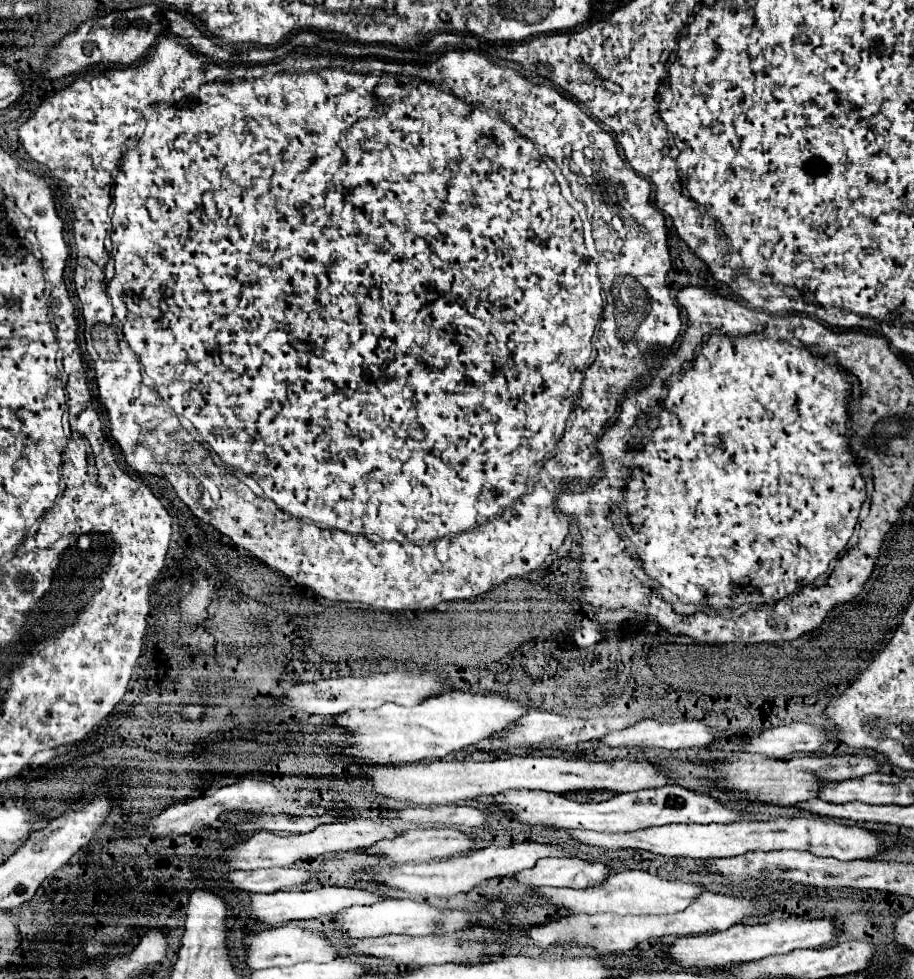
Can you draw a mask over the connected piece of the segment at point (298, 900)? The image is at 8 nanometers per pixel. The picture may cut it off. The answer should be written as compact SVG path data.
M323 886L311 892L271 892L271 894L253 894L251 896L251 910L249 918L271 924L283 926L285 922L309 920L309 918L331 918L339 910L355 906L355 904L373 904L373 900L383 900L373 892L359 890L359 888L337 888L337 886Z

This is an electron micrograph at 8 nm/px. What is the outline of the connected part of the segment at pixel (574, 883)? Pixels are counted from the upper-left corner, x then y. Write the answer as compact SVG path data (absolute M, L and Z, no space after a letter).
M541 858L535 868L513 874L515 882L527 888L589 888L603 882L609 868L601 862L585 862L579 858Z

